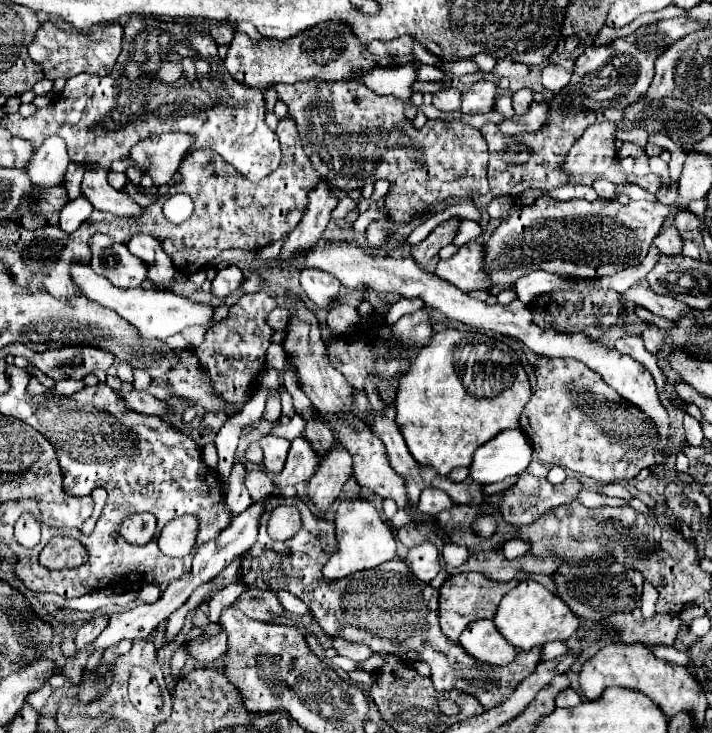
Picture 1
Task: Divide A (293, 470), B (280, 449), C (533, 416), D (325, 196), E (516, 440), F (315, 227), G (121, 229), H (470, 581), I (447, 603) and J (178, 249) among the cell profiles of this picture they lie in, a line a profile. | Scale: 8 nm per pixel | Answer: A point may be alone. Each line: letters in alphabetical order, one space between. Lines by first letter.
A
B
C
D F
E
G J
H I

